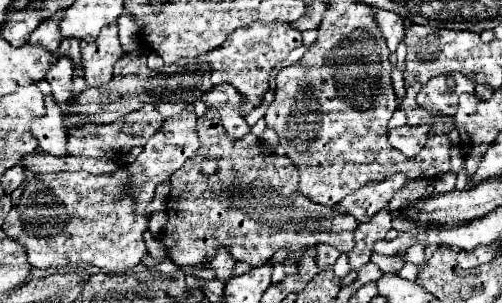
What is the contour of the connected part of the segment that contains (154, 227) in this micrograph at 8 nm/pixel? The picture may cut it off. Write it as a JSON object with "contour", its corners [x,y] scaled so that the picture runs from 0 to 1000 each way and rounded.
{"contour":[[[307,696],[303,710],[299,710],[299,736],[295,736],[295,756],[299,756],[299,769],[303,776],[319,776],[319,762],[323,762],[323,749],[331,749],[331,703],[327,696]]]}

